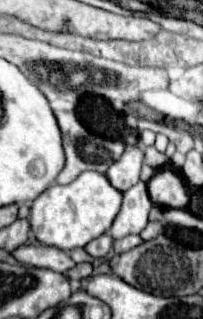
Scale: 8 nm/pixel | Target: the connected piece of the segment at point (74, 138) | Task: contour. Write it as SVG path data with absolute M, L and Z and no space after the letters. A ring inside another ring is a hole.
M54 111L56 119L58 119L58 125L60 125L60 131L62 131L62 143L64 143L64 153L66 153L66 165L64 169L60 171L60 175L56 177L56 183L60 185L66 185L70 181L74 181L82 171L100 171L100 173L106 173L108 167L122 155L124 151L124 141L118 141L118 139L104 139L104 137L98 137L98 135L92 135L76 117L76 113L72 111Z

